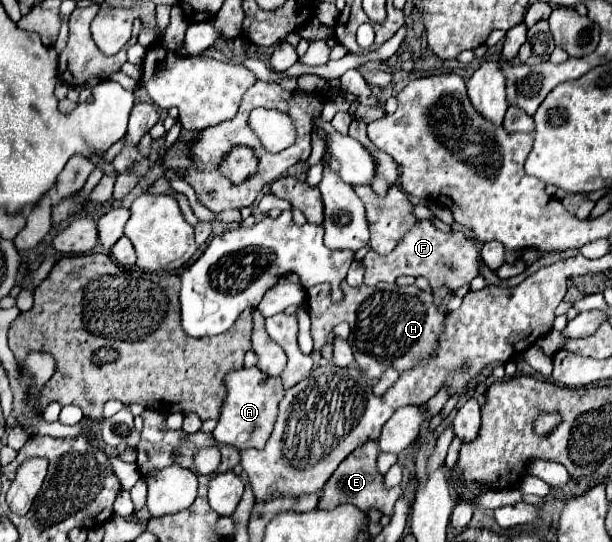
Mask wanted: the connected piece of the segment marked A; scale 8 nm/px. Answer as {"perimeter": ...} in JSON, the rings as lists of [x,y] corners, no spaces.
{"perimeter":[[[243,367],[239,371],[229,371],[223,379],[225,383],[225,401],[221,407],[221,415],[217,421],[217,427],[213,429],[213,437],[217,443],[227,443],[237,449],[261,449],[265,447],[273,423],[277,419],[277,405],[279,405],[285,389],[281,385],[280,377],[271,377],[261,373],[257,367]]]}

